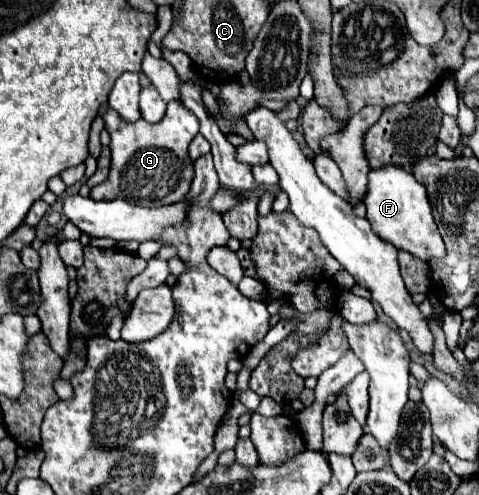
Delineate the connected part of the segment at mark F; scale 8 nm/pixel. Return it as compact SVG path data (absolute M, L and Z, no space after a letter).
M384 166L380 170L372 170L368 176L368 192L364 204L368 208L368 220L382 240L394 244L398 250L406 250L414 254L414 258L430 262L432 258L446 256L446 248L438 226L432 218L432 208L426 196L426 188L406 170L396 166Z

